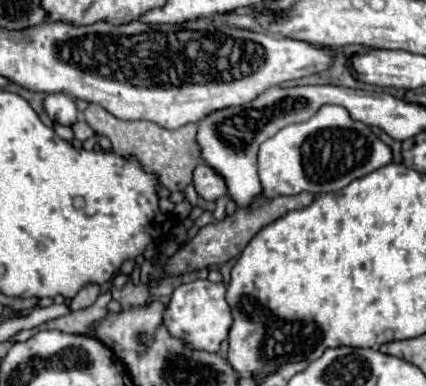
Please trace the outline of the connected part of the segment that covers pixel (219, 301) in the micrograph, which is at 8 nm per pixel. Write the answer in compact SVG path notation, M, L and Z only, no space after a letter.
M195 280L189 284L181 284L167 308L165 308L165 326L173 338L179 338L185 342L191 350L205 350L205 352L217 352L219 344L227 338L229 324L231 324L231 312L229 304L225 302L225 284L213 284L209 280Z

